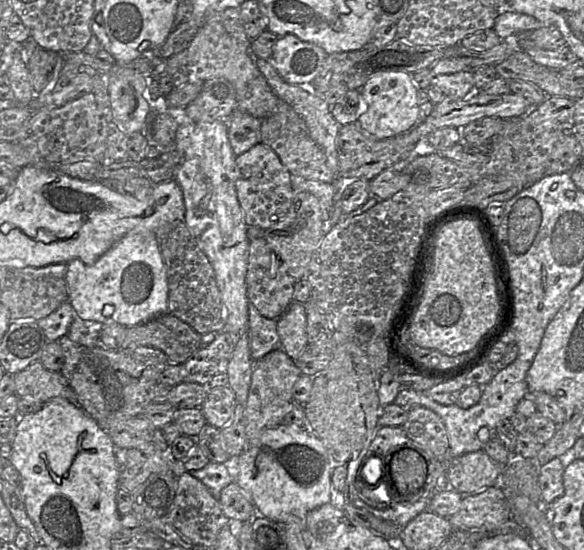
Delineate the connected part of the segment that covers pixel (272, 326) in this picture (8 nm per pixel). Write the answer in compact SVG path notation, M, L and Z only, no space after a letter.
M252 303L248 305L248 314L249 349L251 358L256 363L271 351L280 349L281 341L277 320L262 316Z

